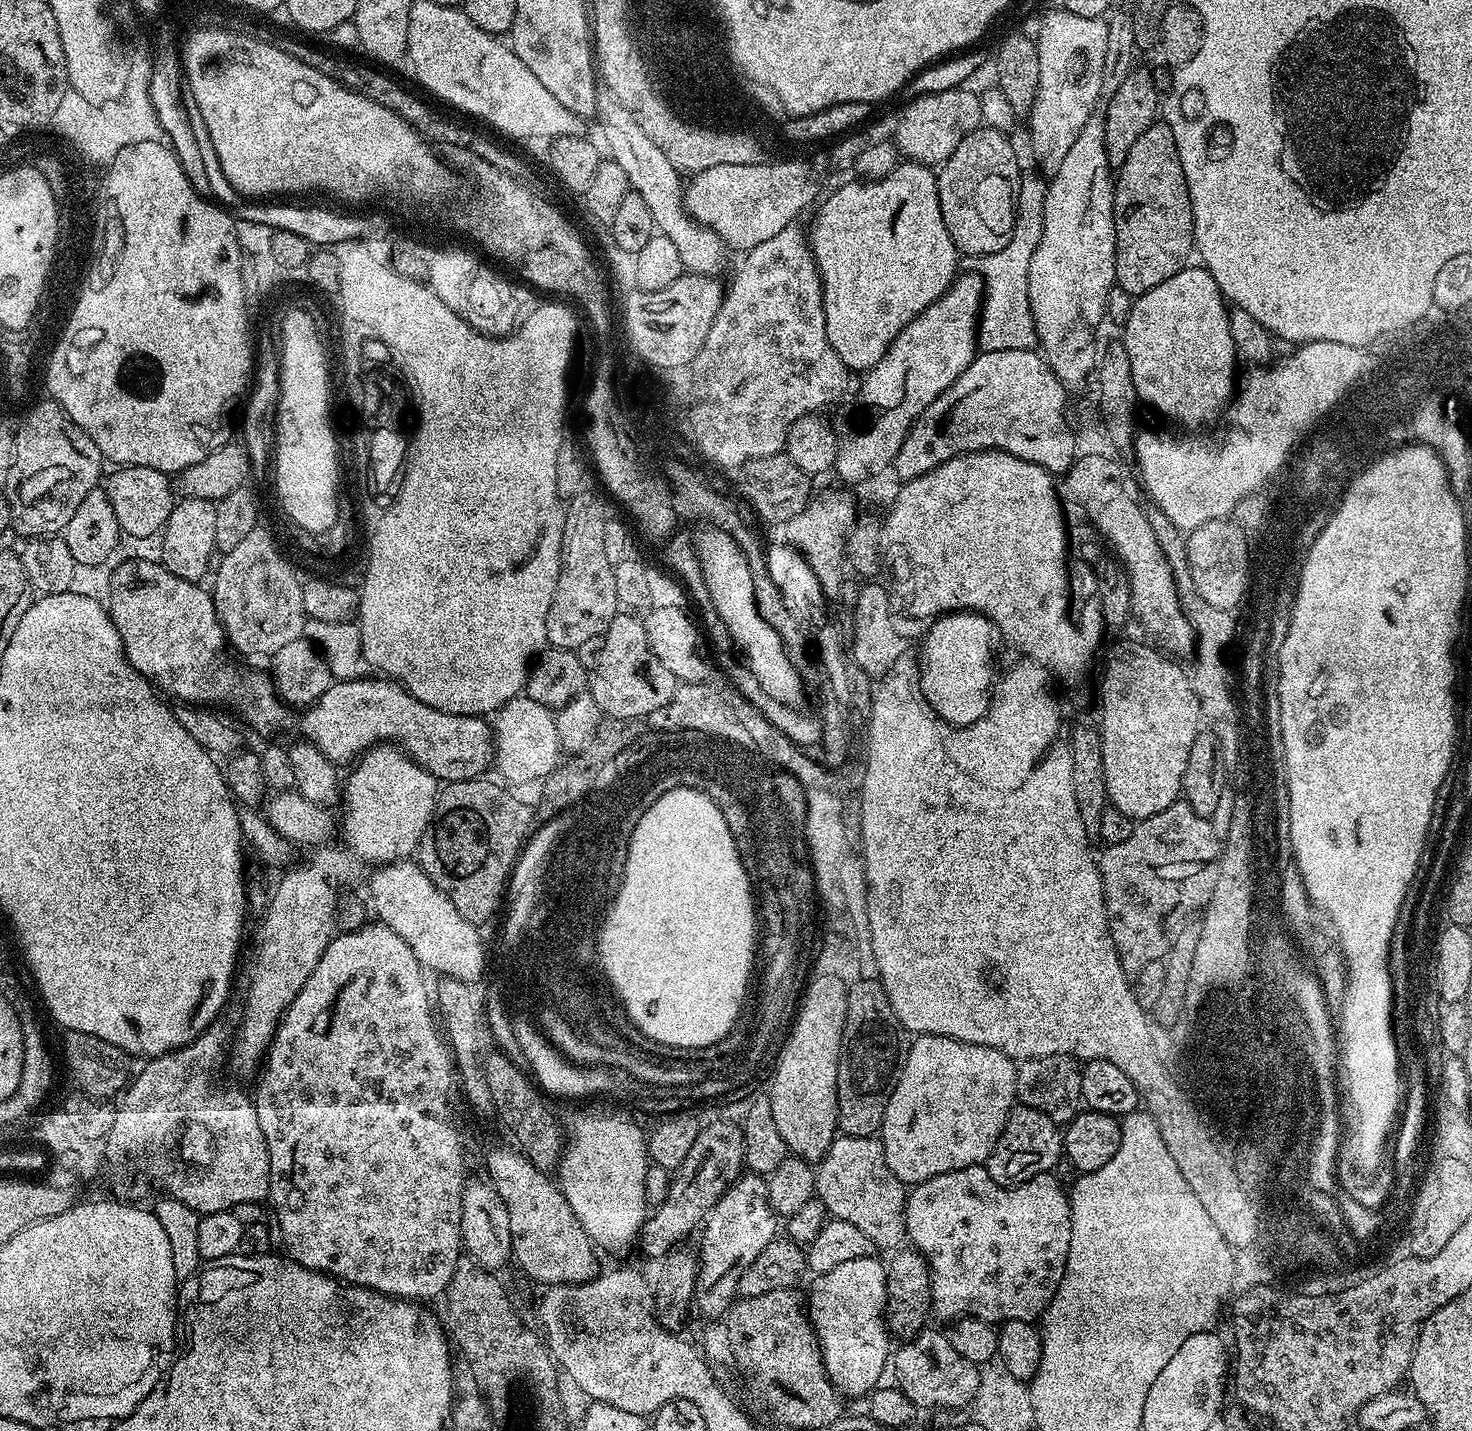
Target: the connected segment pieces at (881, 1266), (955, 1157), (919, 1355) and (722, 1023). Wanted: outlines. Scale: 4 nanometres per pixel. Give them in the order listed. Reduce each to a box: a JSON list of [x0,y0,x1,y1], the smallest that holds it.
[[806,1255,890,1397],[879,1035,1017,1186],[894,1326,981,1409],[600,792,758,1048]]

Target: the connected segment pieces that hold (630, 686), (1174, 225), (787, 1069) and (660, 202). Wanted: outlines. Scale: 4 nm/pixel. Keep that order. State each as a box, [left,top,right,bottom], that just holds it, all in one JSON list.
[[590,614,672,720],[1114,122,1194,297],[772,979,848,1162],[598,97,728,275]]

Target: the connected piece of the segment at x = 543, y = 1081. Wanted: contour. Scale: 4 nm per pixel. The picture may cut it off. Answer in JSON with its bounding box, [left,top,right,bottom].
[515,1024,644,1102]

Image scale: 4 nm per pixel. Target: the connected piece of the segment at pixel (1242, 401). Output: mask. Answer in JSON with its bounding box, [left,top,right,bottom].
[1134,342,1364,534]

